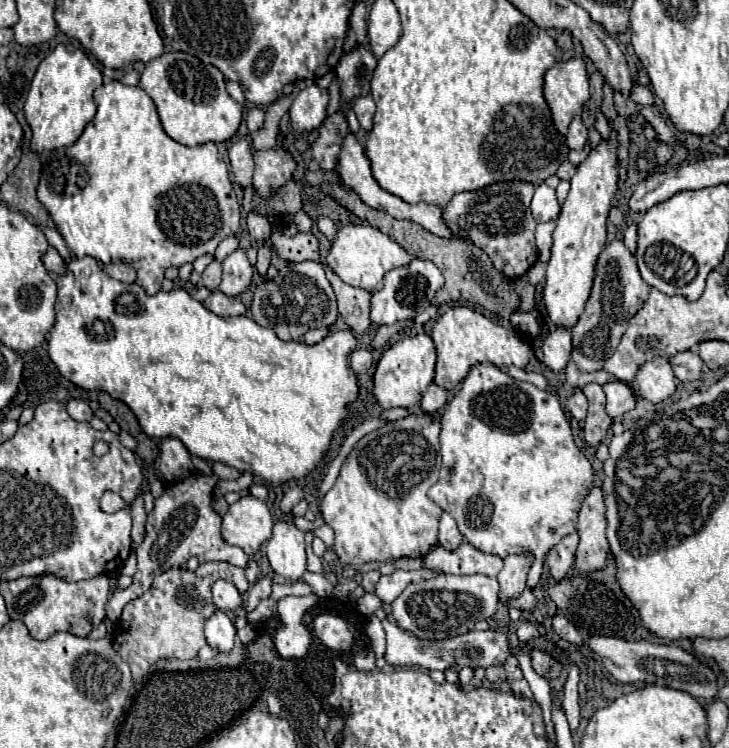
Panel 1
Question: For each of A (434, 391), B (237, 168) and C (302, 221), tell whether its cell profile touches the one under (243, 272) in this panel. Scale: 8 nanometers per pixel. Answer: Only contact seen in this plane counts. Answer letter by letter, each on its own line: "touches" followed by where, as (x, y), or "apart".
A: apart
B: apart
C: apart

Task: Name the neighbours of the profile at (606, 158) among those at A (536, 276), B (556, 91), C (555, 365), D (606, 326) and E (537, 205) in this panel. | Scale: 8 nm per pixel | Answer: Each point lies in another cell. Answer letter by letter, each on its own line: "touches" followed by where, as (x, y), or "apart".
A: touches (545, 274)
B: apart
C: touches (561, 327)
D: touches (591, 287)
E: touches (559, 212)

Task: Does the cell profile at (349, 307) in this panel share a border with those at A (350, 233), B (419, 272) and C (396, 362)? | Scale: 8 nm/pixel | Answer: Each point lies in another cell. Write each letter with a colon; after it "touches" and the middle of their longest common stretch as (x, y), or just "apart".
A: touches (349, 283)
B: touches (370, 310)
C: apart

